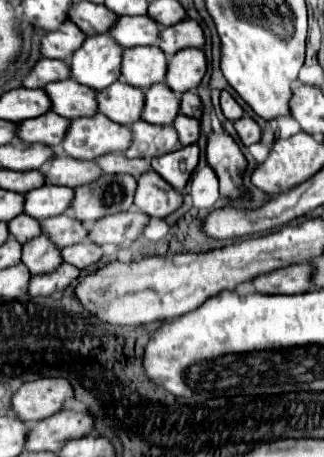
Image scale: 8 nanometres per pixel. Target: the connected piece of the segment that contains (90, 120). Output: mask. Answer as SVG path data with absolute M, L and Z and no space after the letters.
M98 113L94 117L80 117L72 121L64 139L64 151L74 159L92 161L106 153L124 153L130 143L130 127L118 125Z

